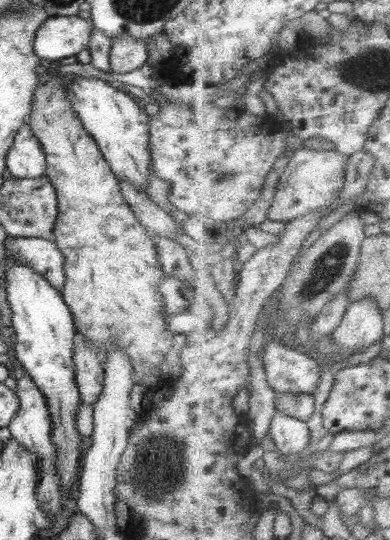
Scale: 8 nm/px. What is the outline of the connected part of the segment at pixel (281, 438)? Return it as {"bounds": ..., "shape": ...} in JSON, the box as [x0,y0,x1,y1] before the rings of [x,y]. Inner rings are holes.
{"bounds":[270,410,312,458],"shape":[[[279,410],[270,433],[283,458],[290,454],[300,454],[312,442],[312,430],[307,422],[286,414],[285,410]]]}

